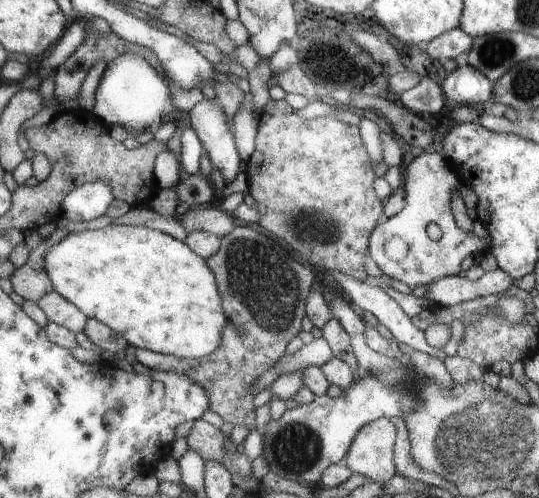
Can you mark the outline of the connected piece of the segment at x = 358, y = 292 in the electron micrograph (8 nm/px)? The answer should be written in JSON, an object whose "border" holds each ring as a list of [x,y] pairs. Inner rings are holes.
{"border":[[[328,271],[333,275],[333,282],[343,289],[343,291],[351,298],[351,301],[359,311],[371,312],[379,321],[380,327],[390,336],[390,338],[396,344],[405,344],[409,347],[413,347],[415,351],[421,351],[421,353],[429,353],[433,357],[439,357],[441,361],[447,359],[447,353],[441,348],[432,347],[425,337],[425,332],[419,330],[412,321],[412,318],[405,313],[401,308],[401,305],[391,297],[387,295],[381,287],[373,287],[372,284],[365,283],[361,280],[354,279],[341,271]]]}

